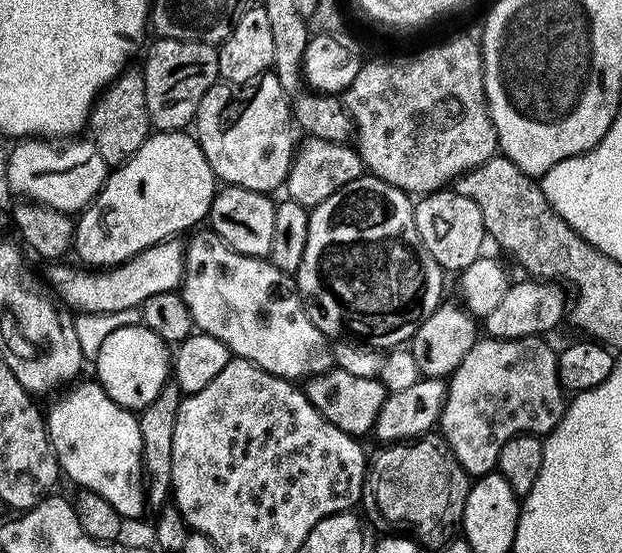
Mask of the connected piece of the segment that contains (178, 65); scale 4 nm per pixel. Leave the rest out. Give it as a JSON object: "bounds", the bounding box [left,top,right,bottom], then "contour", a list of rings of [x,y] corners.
{"bounds":[140,37,219,131],"contour":[[[161,37],[155,40],[146,51],[146,64],[140,67],[150,124],[159,131],[183,130],[195,118],[204,93],[219,82],[218,53],[209,43],[185,43]]]}

